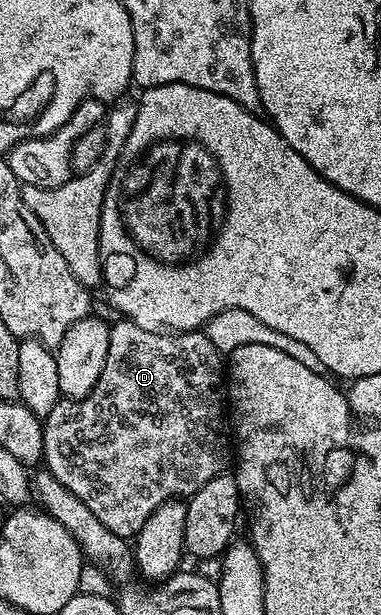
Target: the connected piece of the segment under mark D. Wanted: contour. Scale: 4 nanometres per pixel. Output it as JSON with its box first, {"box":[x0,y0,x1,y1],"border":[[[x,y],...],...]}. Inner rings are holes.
{"box":[42,318,233,538],"border":[[[120,318],[111,324],[109,358],[105,358],[105,370],[101,370],[101,378],[97,378],[97,386],[93,386],[93,390],[84,400],[60,399],[55,410],[42,421],[42,426],[44,434],[42,459],[45,461],[46,471],[52,472],[66,488],[73,490],[73,494],[77,494],[77,498],[81,498],[81,502],[85,502],[85,506],[89,506],[89,510],[93,510],[98,520],[105,522],[105,526],[109,526],[113,534],[134,538],[138,536],[141,526],[145,526],[149,514],[157,510],[157,506],[161,506],[167,500],[194,496],[197,490],[201,490],[201,486],[205,486],[205,482],[209,482],[214,476],[224,475],[232,463],[233,440],[225,423],[224,357],[209,340],[206,331],[150,332],[137,326],[132,320]]]}

